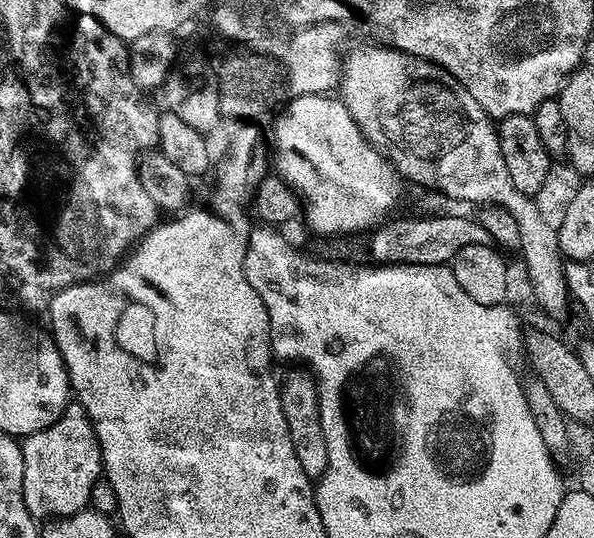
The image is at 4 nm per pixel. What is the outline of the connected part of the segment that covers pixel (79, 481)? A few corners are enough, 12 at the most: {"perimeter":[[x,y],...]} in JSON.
{"perimeter":[[79,401],[22,443],[37,521],[91,504],[100,446]]}

